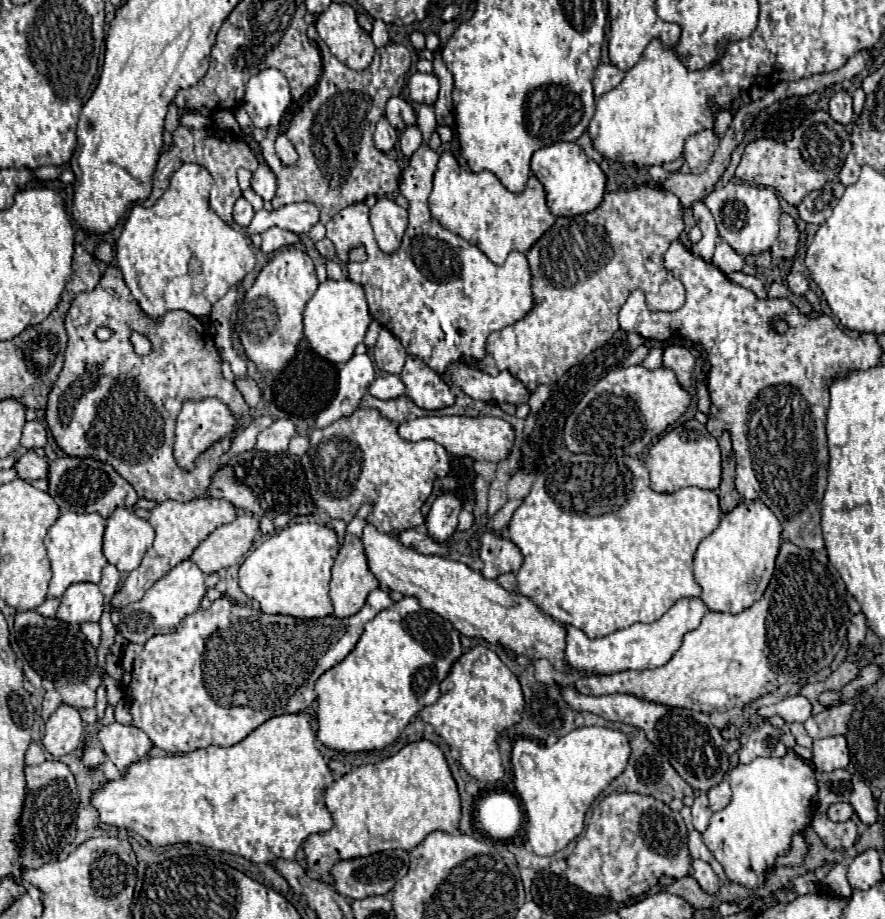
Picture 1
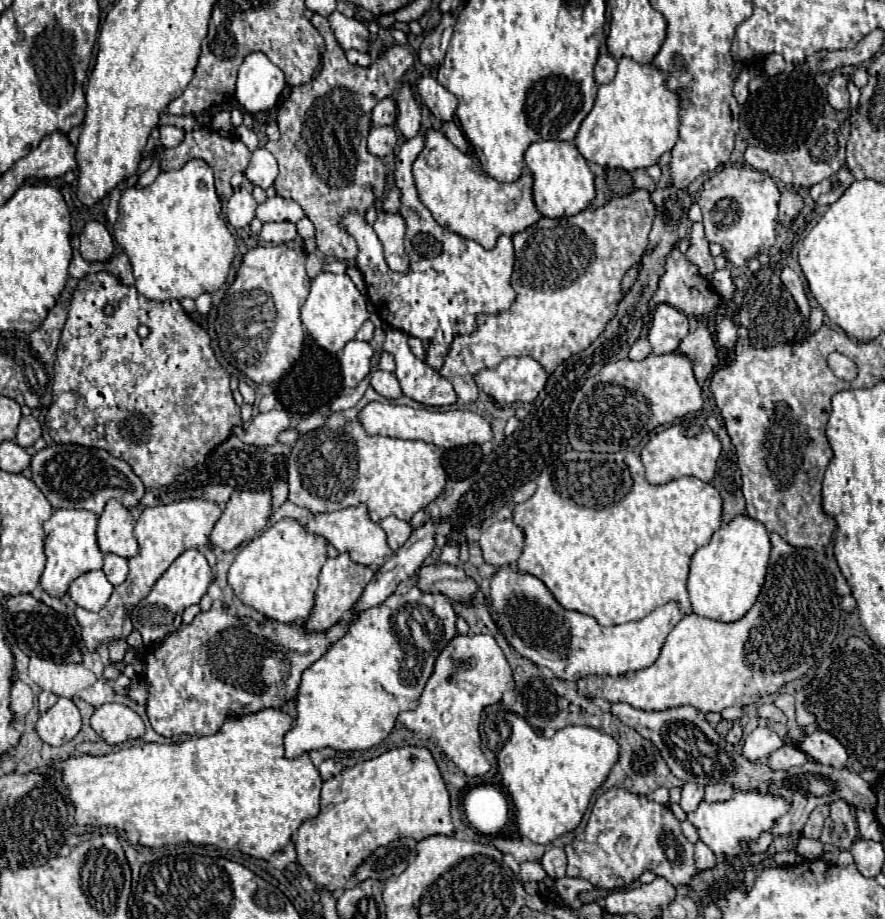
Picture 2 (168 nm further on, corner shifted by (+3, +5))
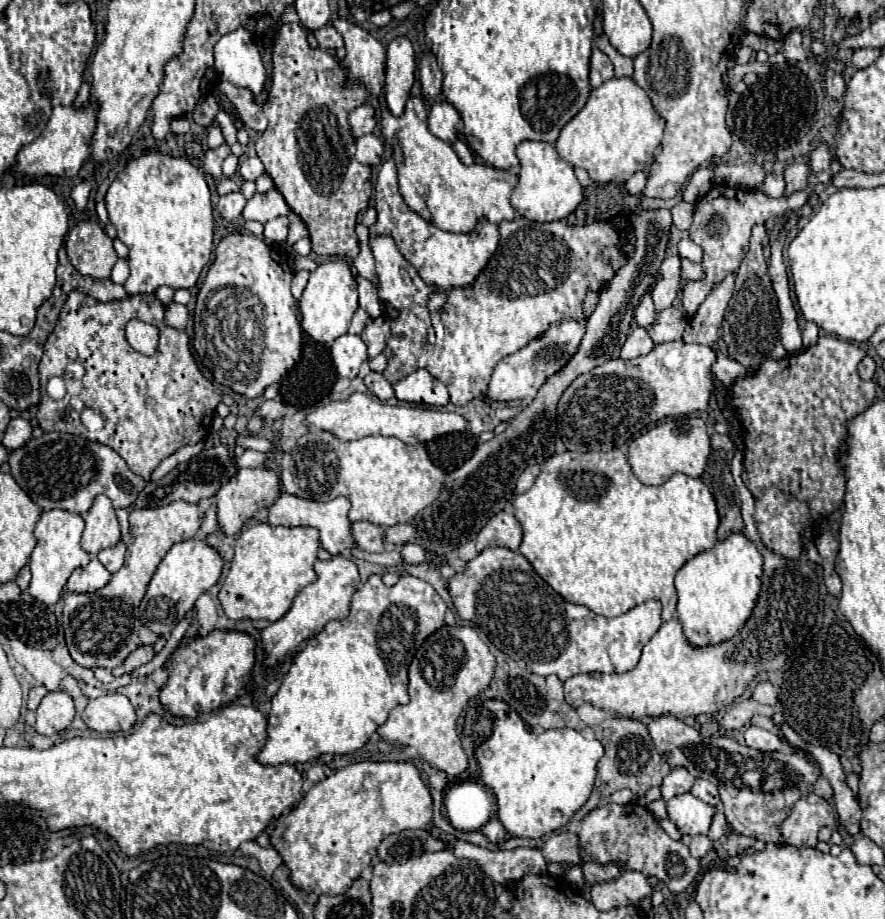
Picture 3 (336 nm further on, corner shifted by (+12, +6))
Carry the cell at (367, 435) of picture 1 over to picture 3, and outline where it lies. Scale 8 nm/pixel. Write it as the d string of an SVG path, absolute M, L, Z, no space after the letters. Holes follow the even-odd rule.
M310 430L298 438L292 450L284 452L280 482L288 494L308 500L326 502L346 496L352 502L350 522L368 520L390 528L412 520L440 496L444 472L430 462L424 444L408 446L398 438L384 436L340 442L332 432Z

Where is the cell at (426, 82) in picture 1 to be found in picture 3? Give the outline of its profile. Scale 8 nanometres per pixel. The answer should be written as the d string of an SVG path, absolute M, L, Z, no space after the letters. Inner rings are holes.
M444 100L432 102L428 114L428 128L434 136L446 142L454 142L458 138L458 128L460 128L458 124L460 124L460 114L452 104Z

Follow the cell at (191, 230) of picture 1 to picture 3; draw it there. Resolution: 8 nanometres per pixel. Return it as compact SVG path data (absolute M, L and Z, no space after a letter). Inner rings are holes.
M158 152L142 154L128 162L128 166L116 176L106 192L106 208L112 224L116 226L118 238L128 246L130 276L124 282L128 294L152 294L160 286L174 290L194 288L206 264L210 262L214 246L214 218L212 200L202 170L192 166L186 158L164 156Z

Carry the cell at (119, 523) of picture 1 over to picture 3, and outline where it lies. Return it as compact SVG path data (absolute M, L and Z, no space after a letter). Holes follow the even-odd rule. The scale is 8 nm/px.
M100 494L94 498L84 522L86 530L82 534L82 548L90 556L96 556L100 550L112 548L116 542L120 542L120 524L108 496Z

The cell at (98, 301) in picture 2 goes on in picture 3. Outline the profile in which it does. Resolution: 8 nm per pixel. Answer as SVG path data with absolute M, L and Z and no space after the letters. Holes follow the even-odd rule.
M72 290L60 312L54 332L48 336L48 340L44 344L44 356L42 356L40 368L38 368L40 370L40 408L38 408L36 418L38 418L40 428L46 432L60 430L60 432L76 434L90 442L100 442L104 446L110 446L126 460L130 470L134 474L138 474L140 478L144 478L146 482L150 482L150 474L166 456L170 456L172 452L176 452L182 446L198 444L210 434L216 406L222 400L220 390L212 382L208 382L204 378L204 374L200 372L200 368L196 366L192 350L190 350L190 336L186 334L186 330L176 330L176 328L168 326L164 322L164 310L166 310L166 306L154 294L136 294L136 296L130 296L124 300L114 300L114 302L102 304L102 302L96 302L94 298L86 296L80 290ZM134 318L142 320L146 324L152 324L160 330L158 350L152 356L144 356L144 354L136 352L126 340L124 328ZM70 360L82 362L86 368L86 374L82 380L66 380L66 396L62 400L52 400L46 392L46 384L52 376L62 376L62 372ZM72 396L78 396L84 402L84 406L98 408L102 412L102 416L104 416L102 430L90 432L80 422L78 412L70 406Z

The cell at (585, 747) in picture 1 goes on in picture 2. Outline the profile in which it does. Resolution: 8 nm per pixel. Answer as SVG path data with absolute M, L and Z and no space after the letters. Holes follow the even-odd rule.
M507 715L511 723L511 737L497 753L503 787L513 801L519 833L533 843L547 845L579 825L591 795L603 785L613 763L617 761L619 747L611 735L605 735L593 727L571 725L559 729L547 739L535 733L535 729L529 727L529 723L525 723L519 715Z

